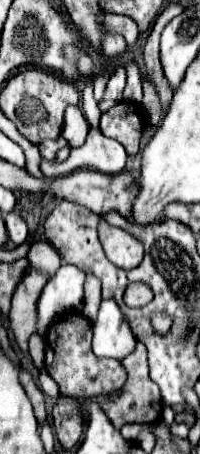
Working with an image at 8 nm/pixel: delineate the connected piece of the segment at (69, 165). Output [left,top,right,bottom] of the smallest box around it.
[41,129,127,179]

